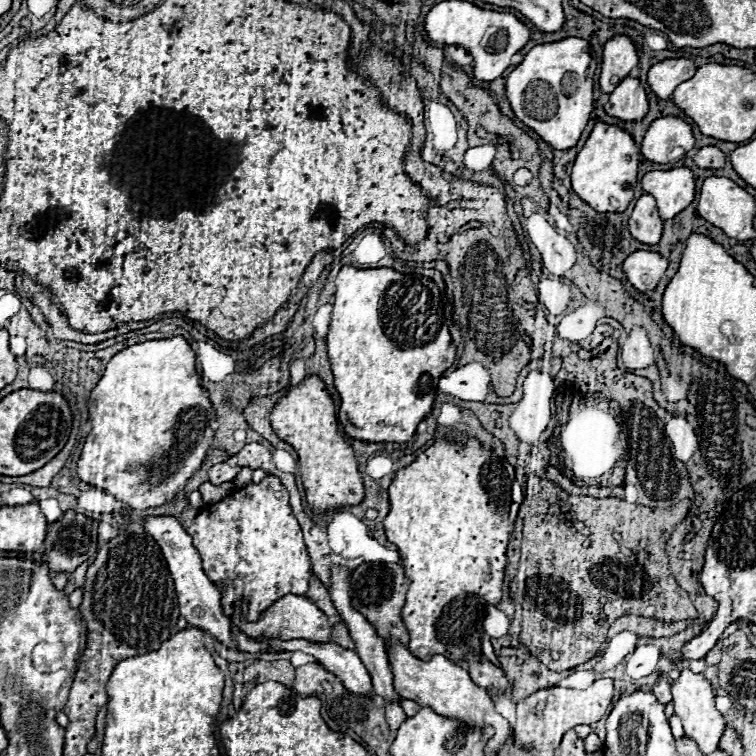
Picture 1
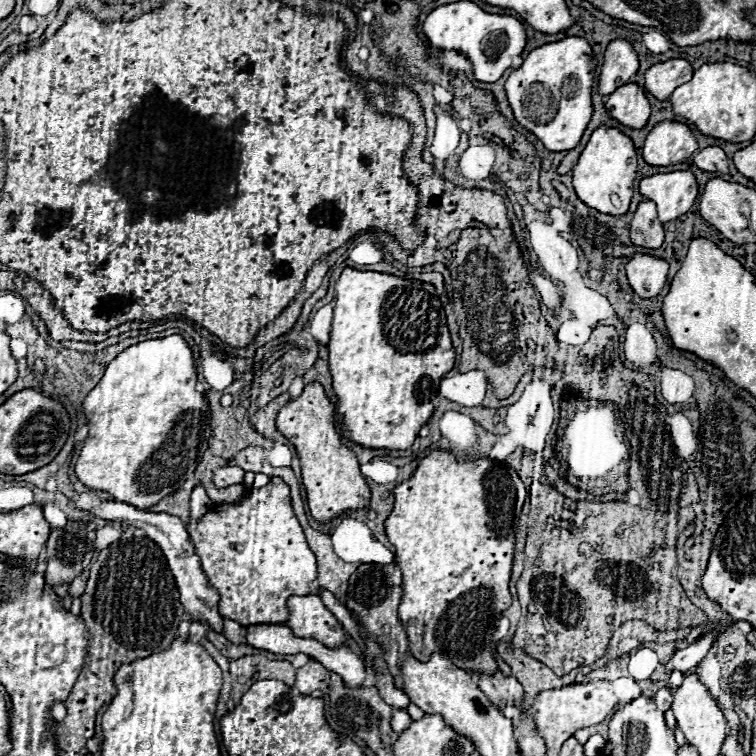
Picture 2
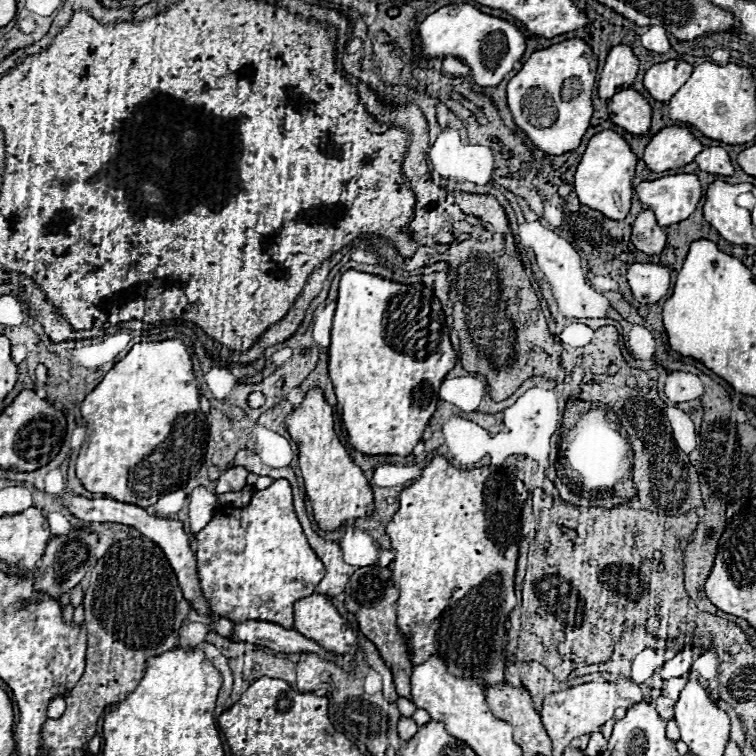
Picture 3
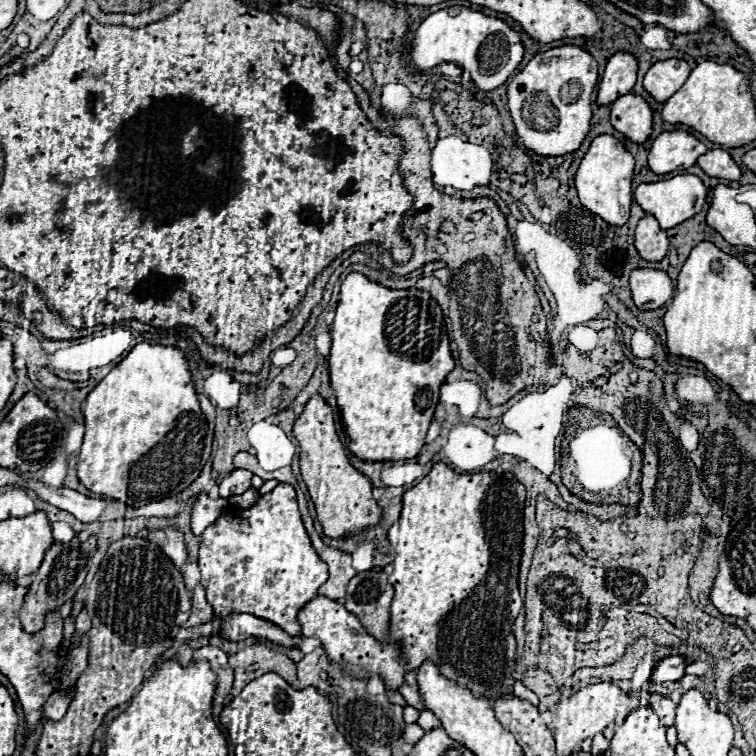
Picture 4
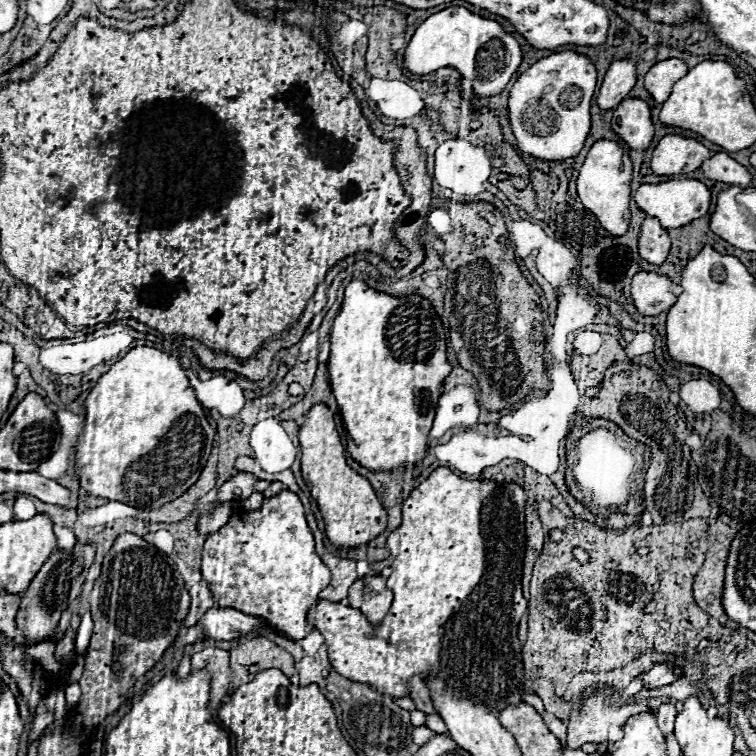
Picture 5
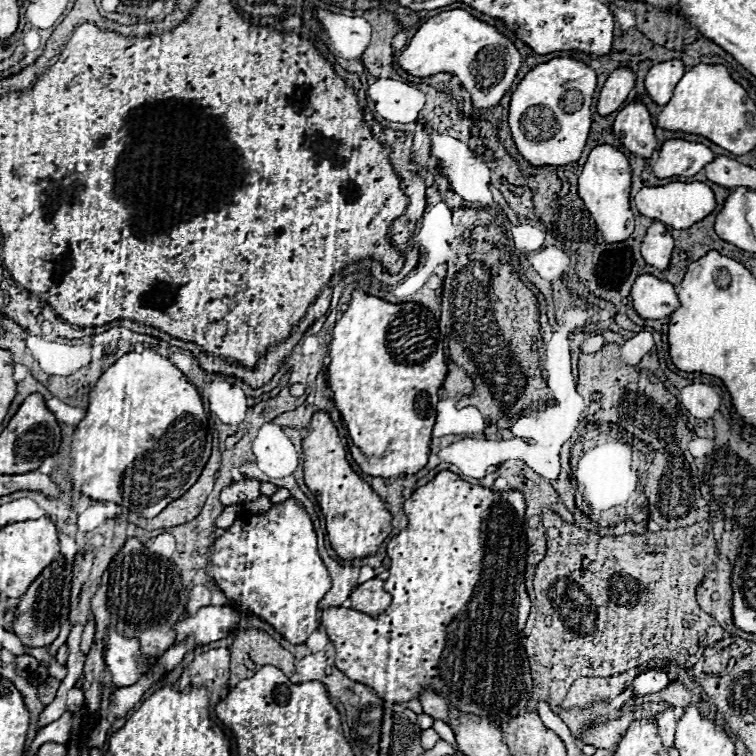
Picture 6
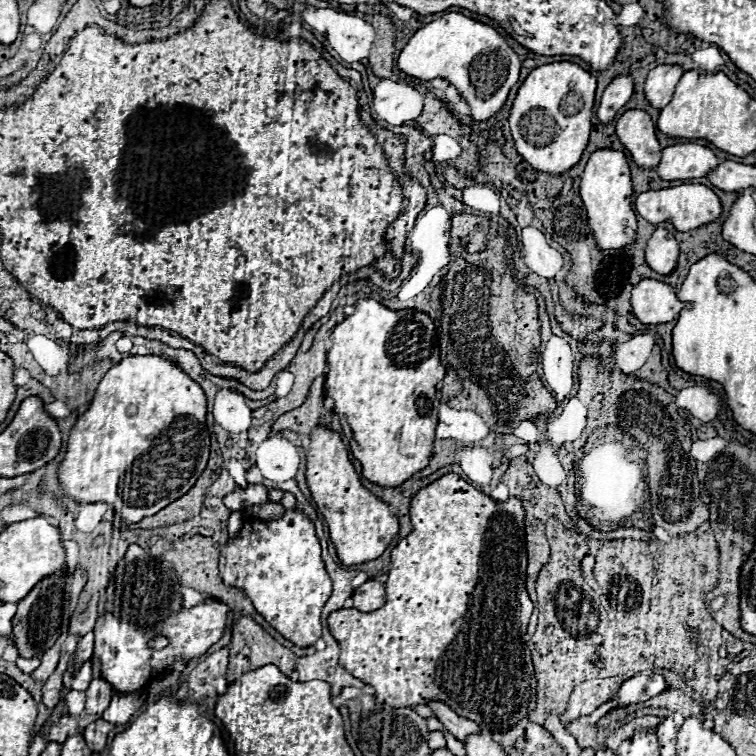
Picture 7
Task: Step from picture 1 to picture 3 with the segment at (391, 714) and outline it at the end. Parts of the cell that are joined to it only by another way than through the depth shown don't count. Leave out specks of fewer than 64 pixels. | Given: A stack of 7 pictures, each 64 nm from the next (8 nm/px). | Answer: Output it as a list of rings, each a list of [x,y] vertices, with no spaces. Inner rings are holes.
[[[400,716],[400,720],[398,720],[398,734],[400,734],[402,740],[412,738],[412,734],[416,734],[416,730],[418,730],[418,726],[416,726],[416,722],[412,718]]]

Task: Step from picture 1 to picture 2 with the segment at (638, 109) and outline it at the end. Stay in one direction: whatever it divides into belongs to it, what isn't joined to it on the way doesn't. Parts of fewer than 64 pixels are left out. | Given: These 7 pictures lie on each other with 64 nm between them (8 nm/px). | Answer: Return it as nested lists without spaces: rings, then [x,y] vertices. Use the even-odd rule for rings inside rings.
[[[634,82],[616,88],[604,106],[612,118],[630,128],[642,128],[650,116],[648,98]]]

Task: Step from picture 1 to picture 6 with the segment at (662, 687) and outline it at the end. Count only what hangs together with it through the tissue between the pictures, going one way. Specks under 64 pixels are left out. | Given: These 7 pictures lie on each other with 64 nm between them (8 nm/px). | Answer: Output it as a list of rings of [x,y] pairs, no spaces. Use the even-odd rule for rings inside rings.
[[[666,708],[662,714],[656,718],[658,724],[658,734],[664,742],[664,748],[670,748],[674,744],[674,730],[676,730],[676,716],[672,708]]]

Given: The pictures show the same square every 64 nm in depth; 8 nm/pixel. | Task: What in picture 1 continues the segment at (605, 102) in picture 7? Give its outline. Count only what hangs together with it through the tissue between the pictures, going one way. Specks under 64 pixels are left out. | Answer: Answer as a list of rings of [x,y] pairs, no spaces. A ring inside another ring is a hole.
[[[614,36],[604,44],[602,66],[600,66],[600,88],[610,94],[620,78],[626,78],[638,66],[638,56],[628,36]]]

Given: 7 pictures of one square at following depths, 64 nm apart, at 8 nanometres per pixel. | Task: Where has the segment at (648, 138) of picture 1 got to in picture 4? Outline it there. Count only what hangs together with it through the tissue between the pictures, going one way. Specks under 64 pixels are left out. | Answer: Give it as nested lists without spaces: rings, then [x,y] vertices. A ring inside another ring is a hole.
[[[684,130],[662,132],[648,152],[648,166],[654,174],[666,174],[674,170],[686,170],[696,164],[700,154],[706,154],[708,148]]]

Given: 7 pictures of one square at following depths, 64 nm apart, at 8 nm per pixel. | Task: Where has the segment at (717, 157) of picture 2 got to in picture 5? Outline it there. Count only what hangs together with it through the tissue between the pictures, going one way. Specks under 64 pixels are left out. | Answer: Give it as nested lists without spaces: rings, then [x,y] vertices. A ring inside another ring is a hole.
[[[716,152],[710,158],[702,162],[702,172],[706,178],[716,180],[716,182],[726,182],[726,184],[740,184],[740,186],[750,186],[750,172],[738,164],[734,158],[730,158],[726,152]]]

